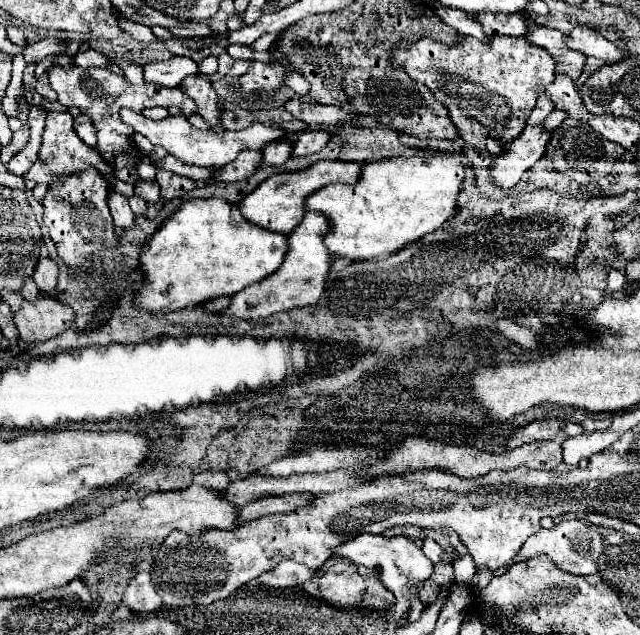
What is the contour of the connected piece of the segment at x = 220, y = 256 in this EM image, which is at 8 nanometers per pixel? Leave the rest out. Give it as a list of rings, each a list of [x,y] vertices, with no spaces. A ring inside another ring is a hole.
[[[193,197],[179,205],[179,209],[161,223],[159,231],[153,235],[149,247],[141,255],[141,271],[145,275],[145,285],[137,293],[137,307],[151,313],[167,313],[183,307],[199,305],[203,301],[217,299],[221,295],[235,295],[251,283],[265,279],[275,273],[287,255],[287,235],[273,233],[269,229],[257,227],[241,217],[239,205],[229,203],[221,197]]]

